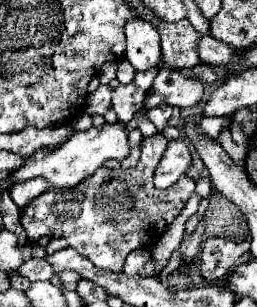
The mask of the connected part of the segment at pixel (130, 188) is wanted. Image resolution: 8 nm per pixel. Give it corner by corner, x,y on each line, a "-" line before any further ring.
163,135
143,139
136,167
117,171
101,167
73,189
47,189
41,197
35,197
27,209
21,209
21,225
29,240
36,241
36,235
44,233
53,233
53,238
65,237
69,247
89,259
95,267
121,273
125,257
133,249
151,243
155,245
195,191
193,179
187,175
169,189
157,189
153,185
153,171
163,155
165,143
167,139

